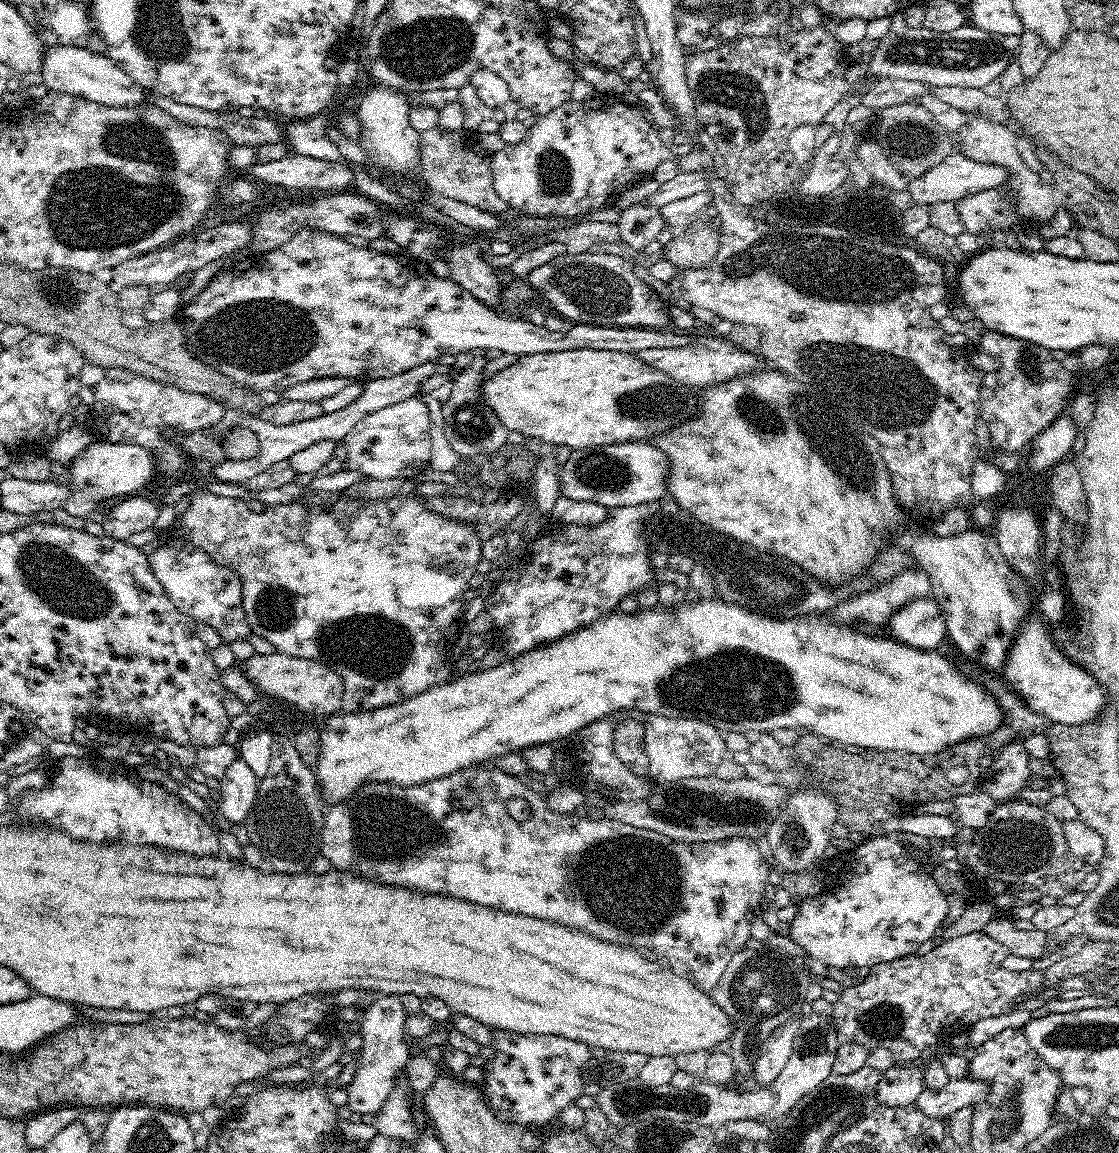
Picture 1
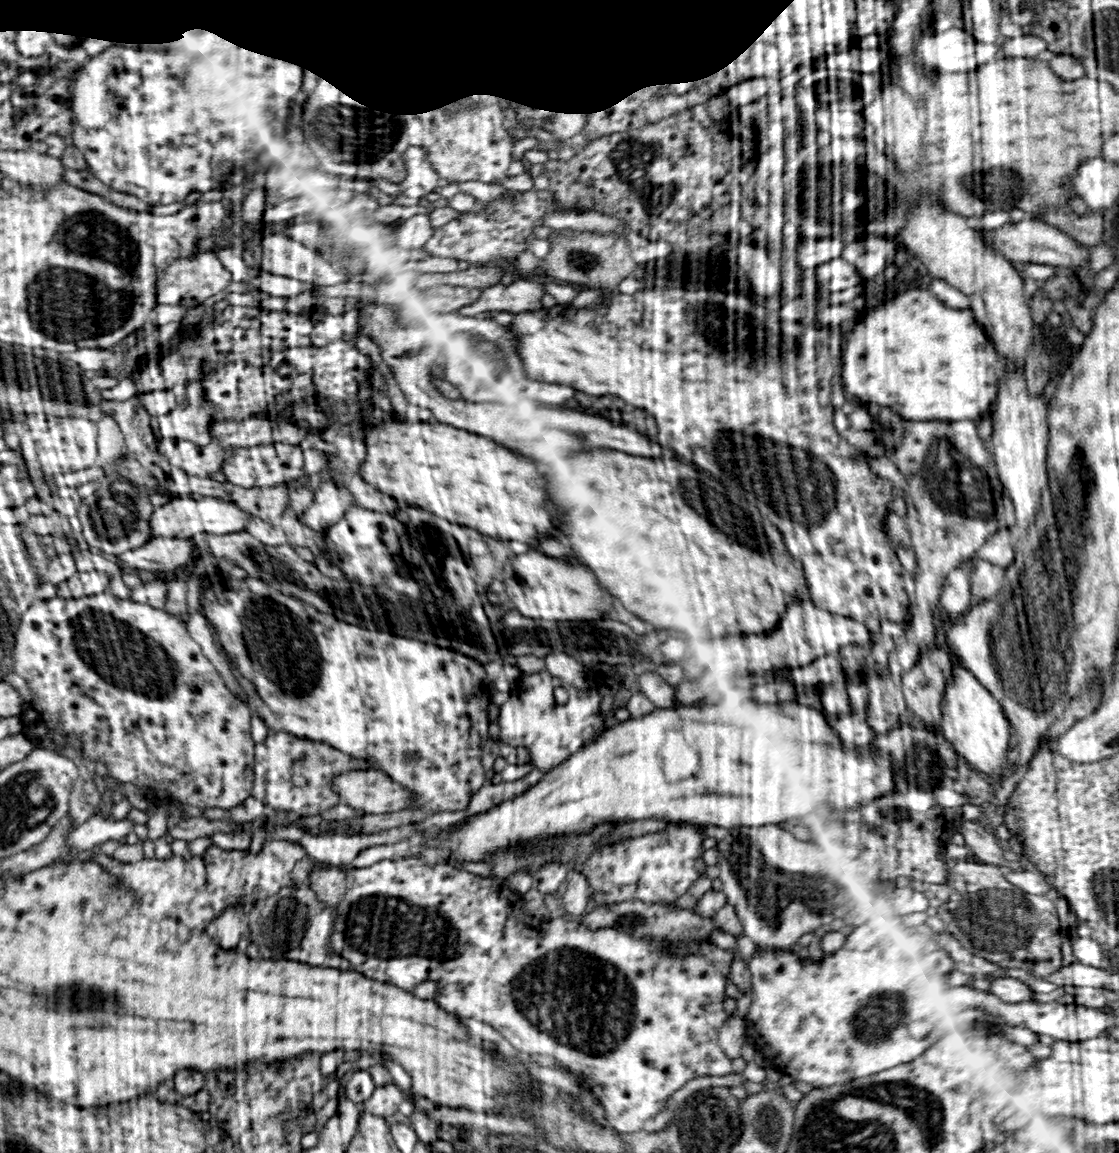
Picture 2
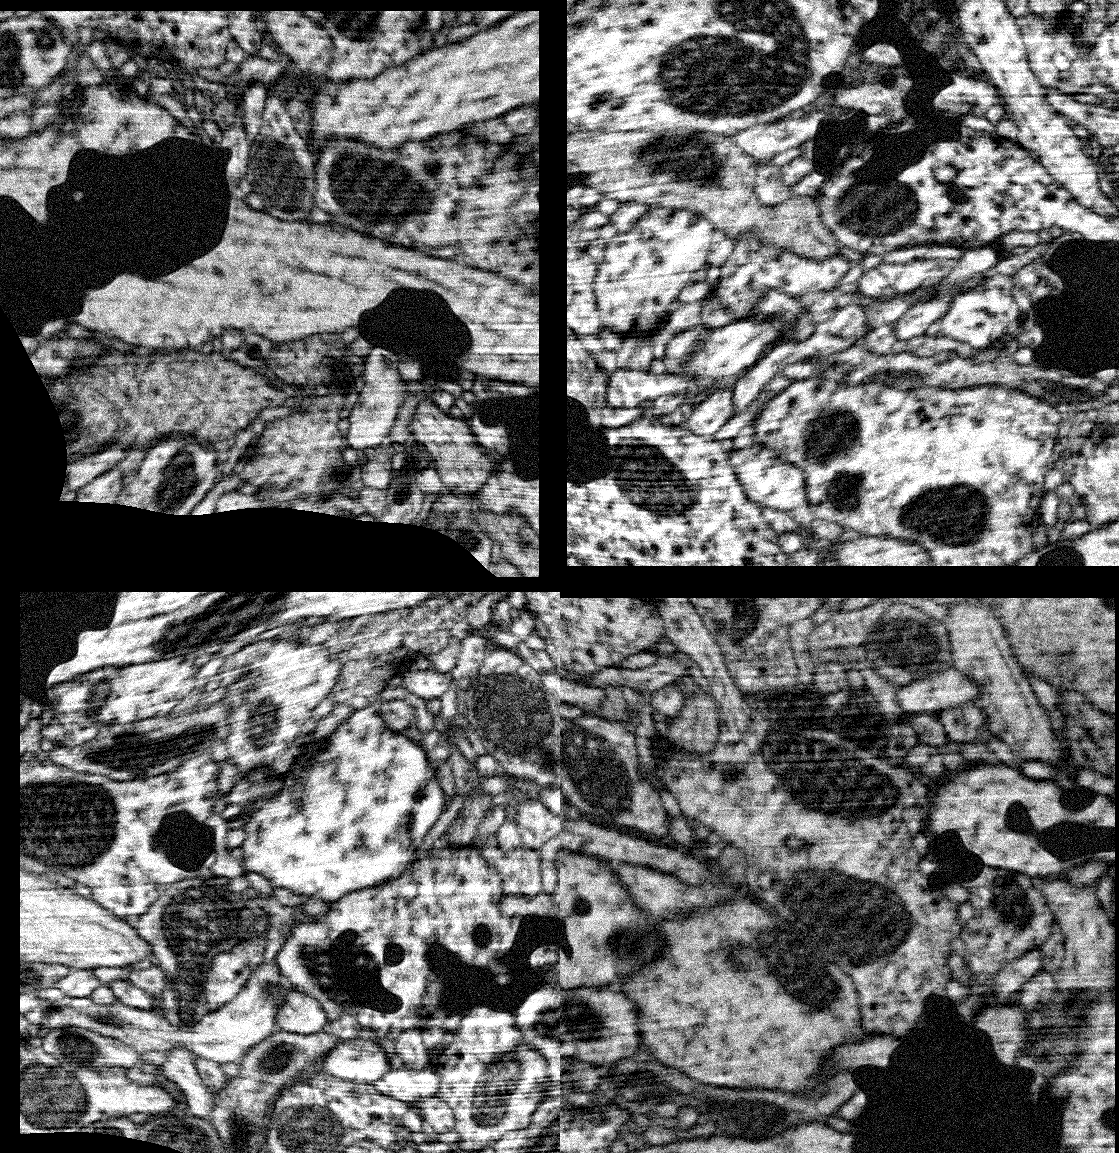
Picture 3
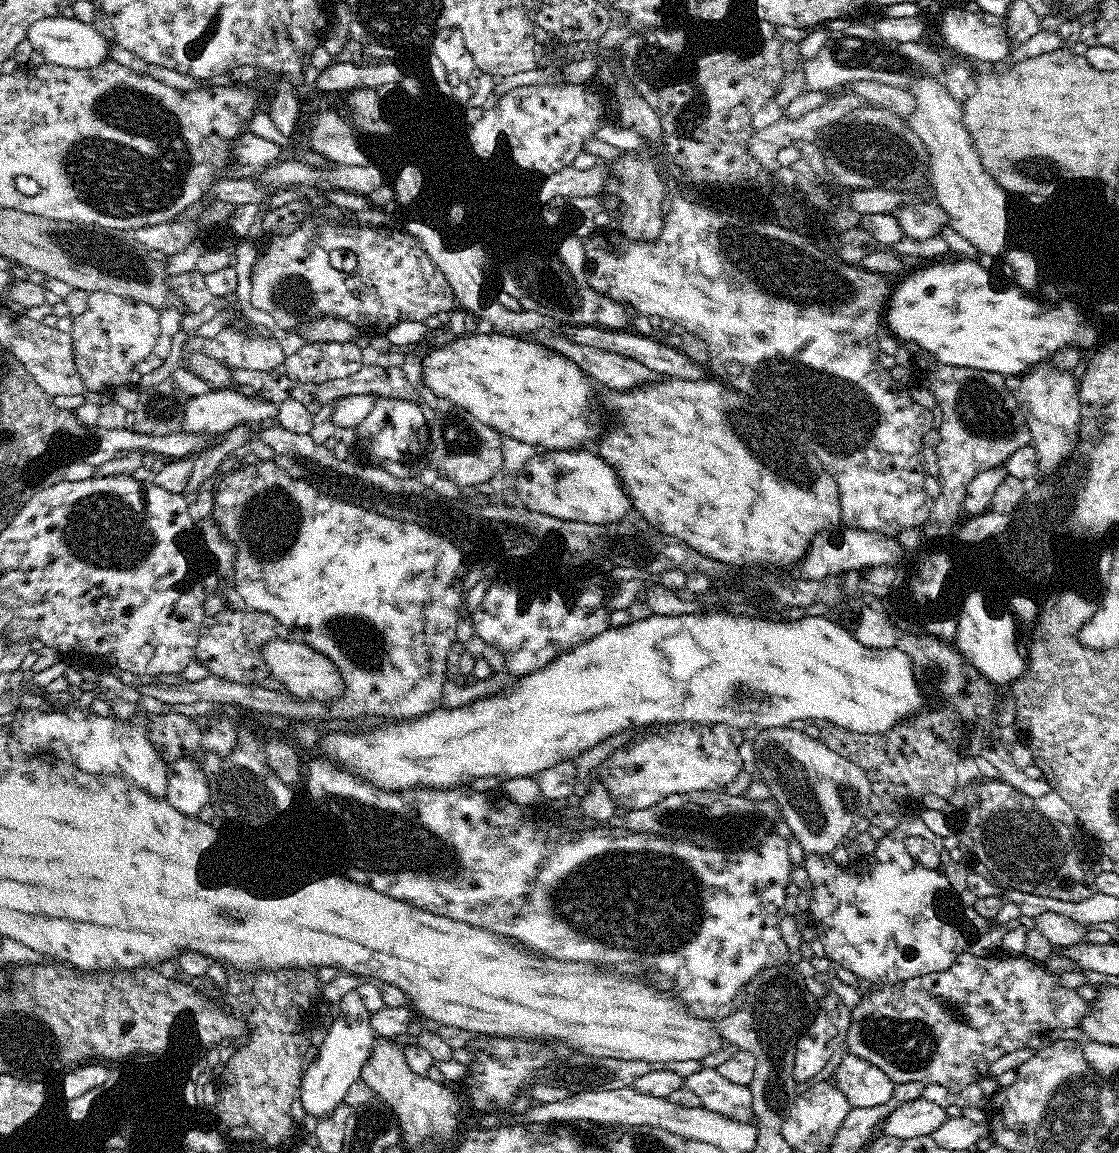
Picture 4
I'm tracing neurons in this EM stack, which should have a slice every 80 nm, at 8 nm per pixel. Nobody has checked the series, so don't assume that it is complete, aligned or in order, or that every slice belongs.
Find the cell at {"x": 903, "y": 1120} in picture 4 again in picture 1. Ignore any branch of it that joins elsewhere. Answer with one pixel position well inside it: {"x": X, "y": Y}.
{"x": 897, "y": 1087}

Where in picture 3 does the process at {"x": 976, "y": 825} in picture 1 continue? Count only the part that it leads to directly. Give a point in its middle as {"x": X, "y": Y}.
{"x": 474, "y": 650}

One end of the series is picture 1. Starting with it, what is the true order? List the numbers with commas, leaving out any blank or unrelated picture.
1, 3, 4, 2

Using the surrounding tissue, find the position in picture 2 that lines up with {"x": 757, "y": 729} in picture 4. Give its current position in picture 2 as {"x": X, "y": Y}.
{"x": 735, "y": 836}

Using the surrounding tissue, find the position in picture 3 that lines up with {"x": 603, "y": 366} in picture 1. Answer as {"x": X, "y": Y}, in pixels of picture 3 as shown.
{"x": 598, "y": 885}

